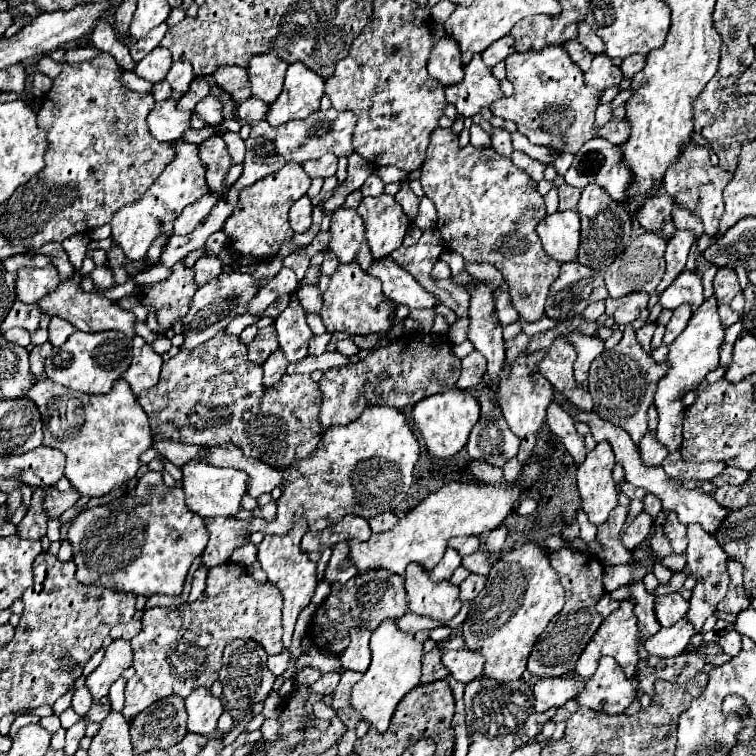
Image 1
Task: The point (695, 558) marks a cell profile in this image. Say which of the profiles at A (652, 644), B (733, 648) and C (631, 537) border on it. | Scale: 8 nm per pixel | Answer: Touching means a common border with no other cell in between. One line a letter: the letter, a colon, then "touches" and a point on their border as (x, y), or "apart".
A: touches (690, 623)
B: apart
C: apart

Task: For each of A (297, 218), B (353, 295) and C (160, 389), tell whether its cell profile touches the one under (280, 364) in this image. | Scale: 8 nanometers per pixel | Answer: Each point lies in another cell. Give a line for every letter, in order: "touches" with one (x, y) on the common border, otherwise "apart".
A: apart
B: apart
C: touches (263, 375)

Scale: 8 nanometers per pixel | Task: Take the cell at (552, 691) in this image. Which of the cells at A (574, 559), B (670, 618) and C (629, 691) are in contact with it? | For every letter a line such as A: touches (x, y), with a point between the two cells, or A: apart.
A: touches (557, 676)
B: apart
C: touches (580, 690)

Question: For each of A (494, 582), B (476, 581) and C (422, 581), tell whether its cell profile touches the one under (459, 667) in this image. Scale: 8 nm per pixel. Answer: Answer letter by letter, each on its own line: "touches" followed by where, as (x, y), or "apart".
A: touches (481, 656)
B: apart
C: apart

